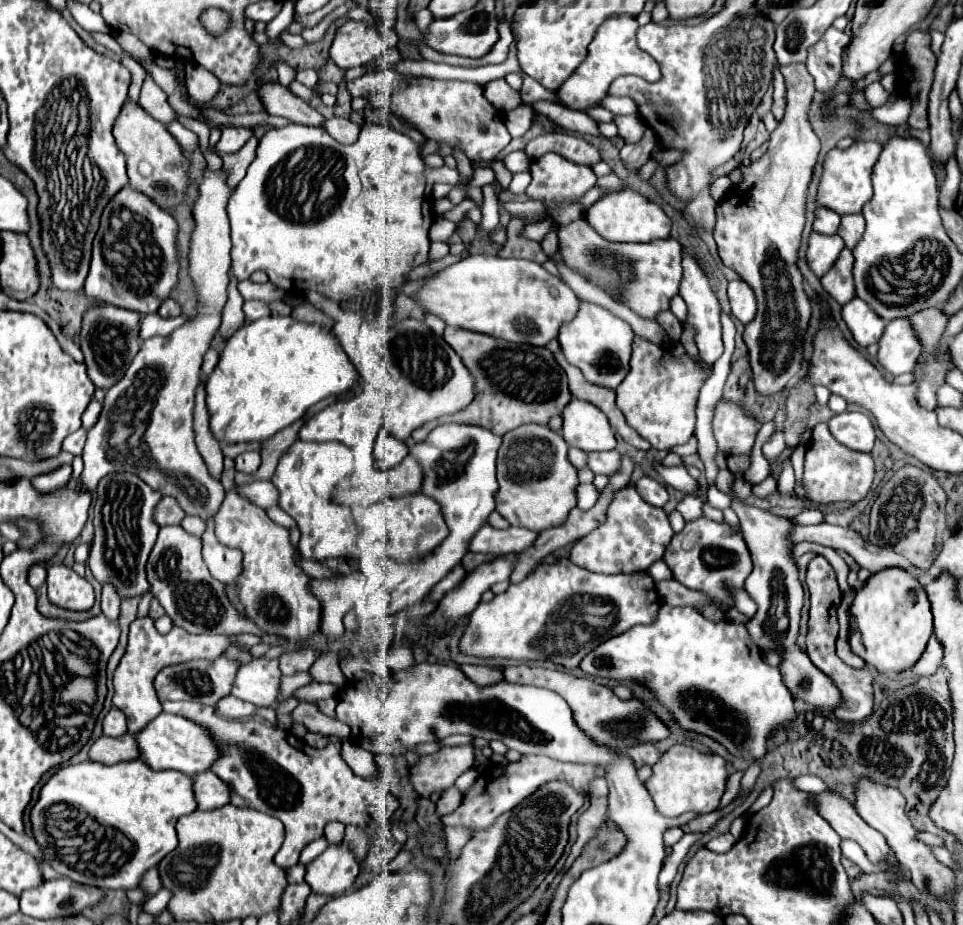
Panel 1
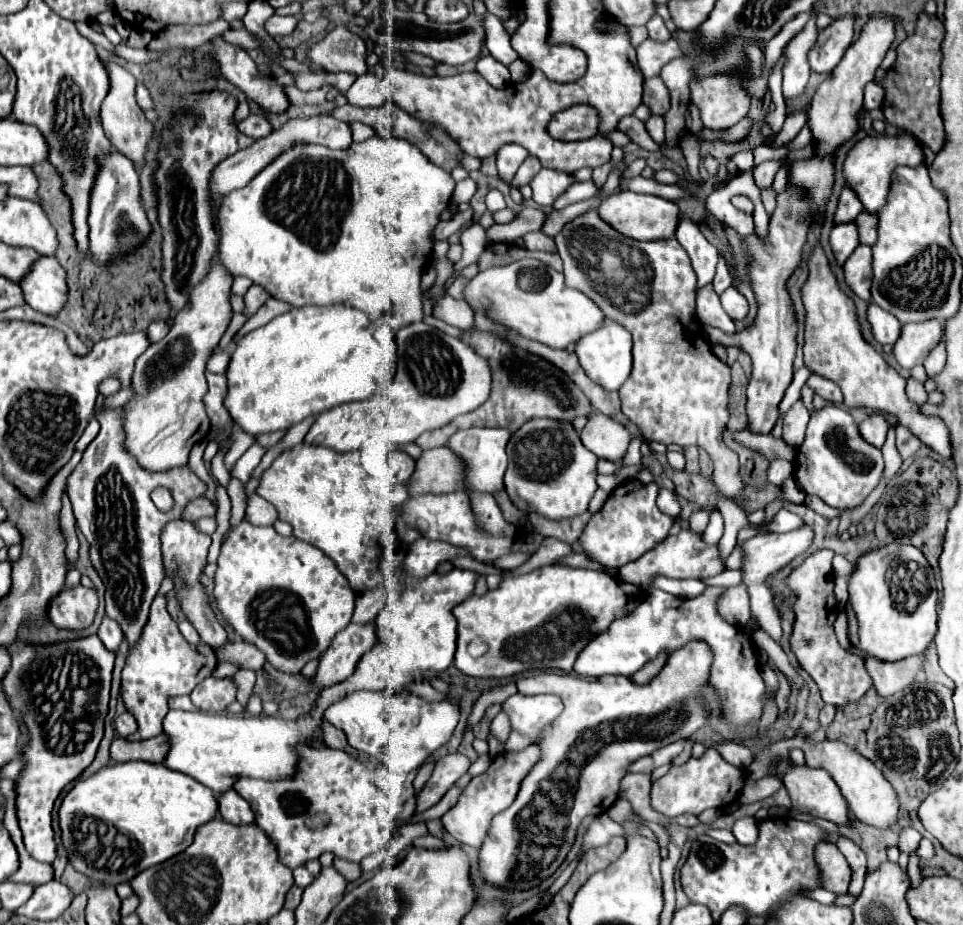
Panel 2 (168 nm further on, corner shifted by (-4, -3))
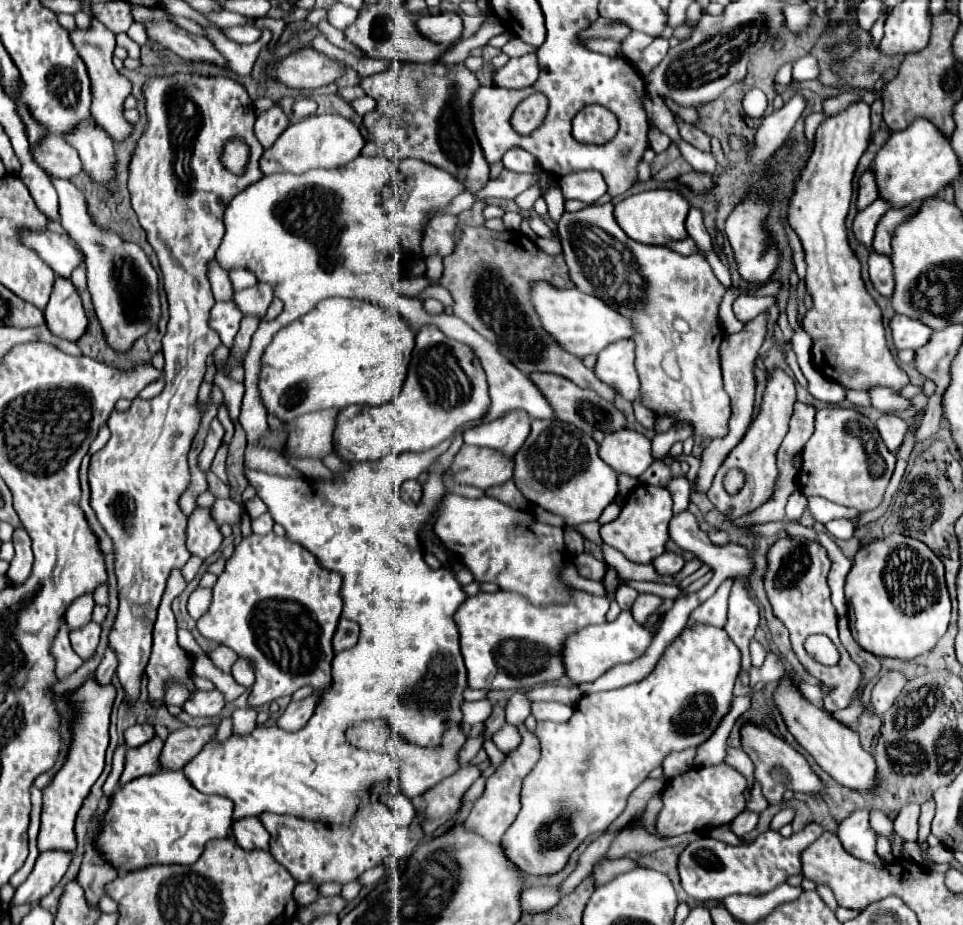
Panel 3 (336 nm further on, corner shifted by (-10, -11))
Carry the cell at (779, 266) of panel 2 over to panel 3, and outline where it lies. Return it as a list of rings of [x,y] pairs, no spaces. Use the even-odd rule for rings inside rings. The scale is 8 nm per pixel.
[[[772,368],[768,372],[768,384],[762,396],[762,404],[760,404],[760,412],[756,416],[756,420],[750,424],[748,432],[744,434],[744,438],[740,440],[740,444],[726,456],[726,460],[722,462],[722,466],[718,468],[714,482],[710,486],[710,490],[706,492],[710,502],[724,514],[732,516],[732,518],[740,518],[752,510],[756,510],[758,506],[762,506],[774,492],[774,482],[778,476],[776,470],[776,452],[788,432],[788,422],[792,416],[792,406],[796,402],[796,386],[794,386],[794,378],[788,376],[786,372],[782,372],[780,368]],[[738,468],[744,472],[744,484],[740,488],[738,494],[728,494],[724,488],[724,476],[728,474],[728,470]]]

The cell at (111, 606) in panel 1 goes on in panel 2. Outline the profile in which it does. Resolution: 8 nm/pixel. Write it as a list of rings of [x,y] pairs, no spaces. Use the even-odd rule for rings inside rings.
[[[104,618],[102,624],[100,624],[100,630],[98,630],[98,638],[100,638],[102,644],[106,646],[106,650],[116,652],[118,646],[120,646],[120,642],[122,642],[122,638],[124,638],[124,634],[122,634],[120,626],[118,626],[114,620]]]

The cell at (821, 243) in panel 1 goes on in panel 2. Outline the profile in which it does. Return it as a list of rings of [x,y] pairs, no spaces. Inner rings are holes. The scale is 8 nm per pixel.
[[[844,222],[844,224],[836,224],[830,232],[830,246],[836,254],[838,264],[844,264],[846,258],[856,250],[858,246],[858,228],[856,222]]]

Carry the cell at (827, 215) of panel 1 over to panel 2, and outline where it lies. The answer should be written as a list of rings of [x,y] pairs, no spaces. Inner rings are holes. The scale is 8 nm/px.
[[[846,186],[840,194],[840,200],[838,200],[838,208],[836,208],[836,224],[842,224],[842,222],[852,222],[864,208],[860,206],[860,200],[856,198],[856,192]]]

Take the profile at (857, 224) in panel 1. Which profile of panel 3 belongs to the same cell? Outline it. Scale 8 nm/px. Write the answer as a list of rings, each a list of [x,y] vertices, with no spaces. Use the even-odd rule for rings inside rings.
[[[914,206],[906,208],[906,210],[888,210],[878,226],[876,226],[876,234],[874,234],[874,252],[878,254],[890,254],[890,238],[892,238],[892,232],[894,232],[894,226],[898,226],[898,222],[904,222],[910,212],[914,212]]]

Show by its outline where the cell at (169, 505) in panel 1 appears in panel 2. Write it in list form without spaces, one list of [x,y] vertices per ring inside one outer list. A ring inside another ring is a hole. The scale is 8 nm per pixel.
[[[196,498],[196,500],[192,500],[192,502],[186,506],[182,518],[194,522],[194,520],[200,520],[200,518],[204,518],[204,516],[216,516],[216,510],[218,510],[216,502],[208,500],[208,498]]]

